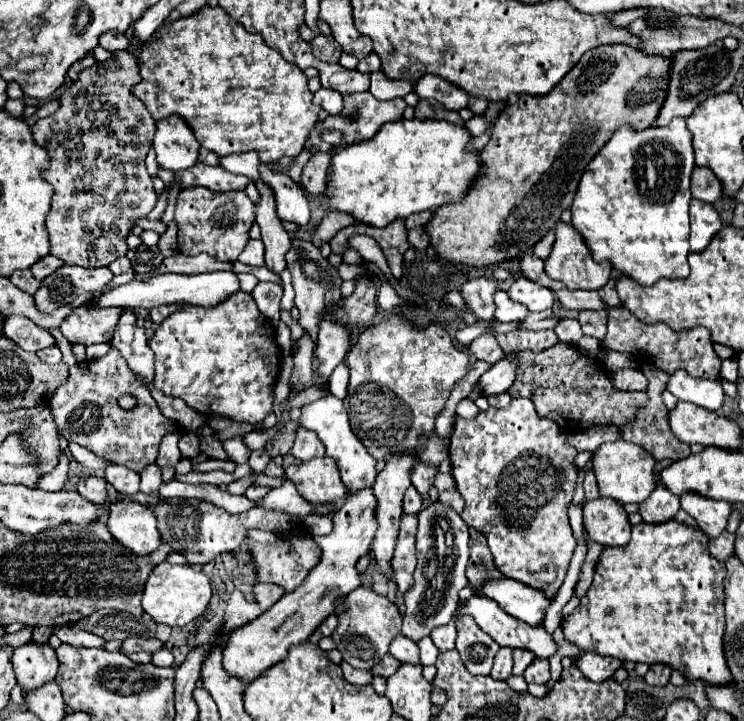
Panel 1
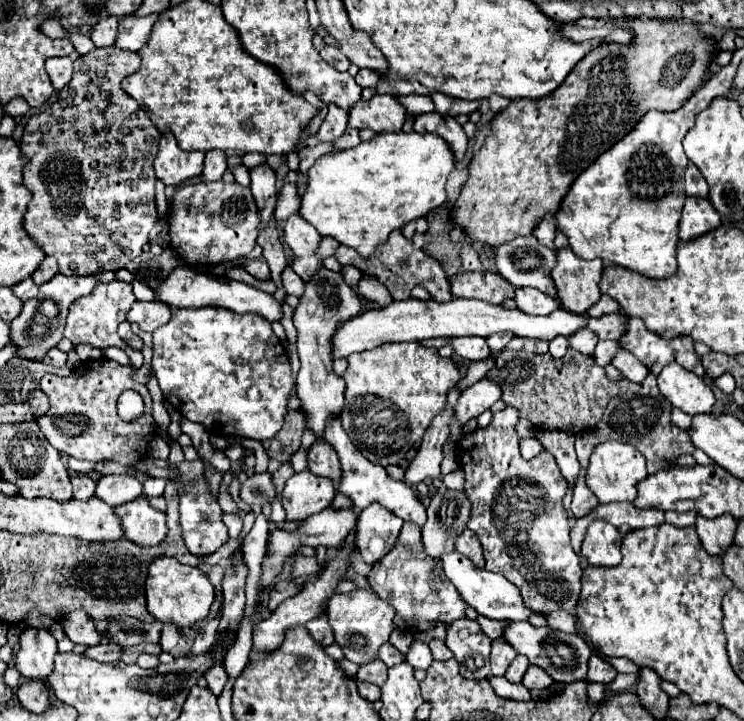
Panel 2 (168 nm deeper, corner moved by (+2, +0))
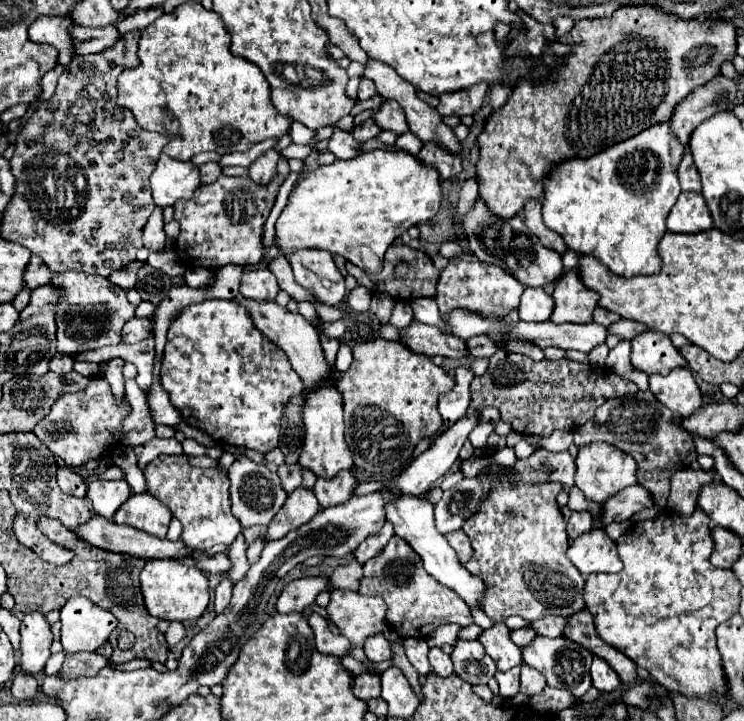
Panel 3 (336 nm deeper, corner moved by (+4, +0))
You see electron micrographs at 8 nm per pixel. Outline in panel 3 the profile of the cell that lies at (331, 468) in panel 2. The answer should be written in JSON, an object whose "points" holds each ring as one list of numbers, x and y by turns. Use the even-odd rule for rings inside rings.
{"points":[[340,471,340,475,336,475,336,479,316,477,314,493,322,507,332,507,332,505,338,505,338,503,344,503,346,499,350,499,356,483,358,481,354,475,350,475,348,471]]}

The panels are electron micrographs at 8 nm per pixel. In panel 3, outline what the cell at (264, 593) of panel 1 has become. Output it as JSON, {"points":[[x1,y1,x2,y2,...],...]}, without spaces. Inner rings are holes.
{"points":[[304,577,304,579,292,581,282,589,276,601,276,609,278,613,292,613,292,611,300,613,314,603,320,591,328,587,330,587,330,581,326,577]]}

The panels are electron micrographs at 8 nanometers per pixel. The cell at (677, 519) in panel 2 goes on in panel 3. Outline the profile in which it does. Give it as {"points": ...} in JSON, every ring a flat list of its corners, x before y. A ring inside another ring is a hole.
{"points":[[690,467,680,469,672,475,672,489,668,495,668,511,672,515,692,515,694,511,694,501,696,501,696,491,700,491,700,485,710,483,714,479,706,471,694,471]]}

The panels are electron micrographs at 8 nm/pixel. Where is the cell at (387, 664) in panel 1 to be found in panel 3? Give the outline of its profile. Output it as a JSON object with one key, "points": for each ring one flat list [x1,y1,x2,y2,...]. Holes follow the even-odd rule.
{"points":[[360,673,354,677,354,695,362,701,380,697,380,675,378,673]]}

